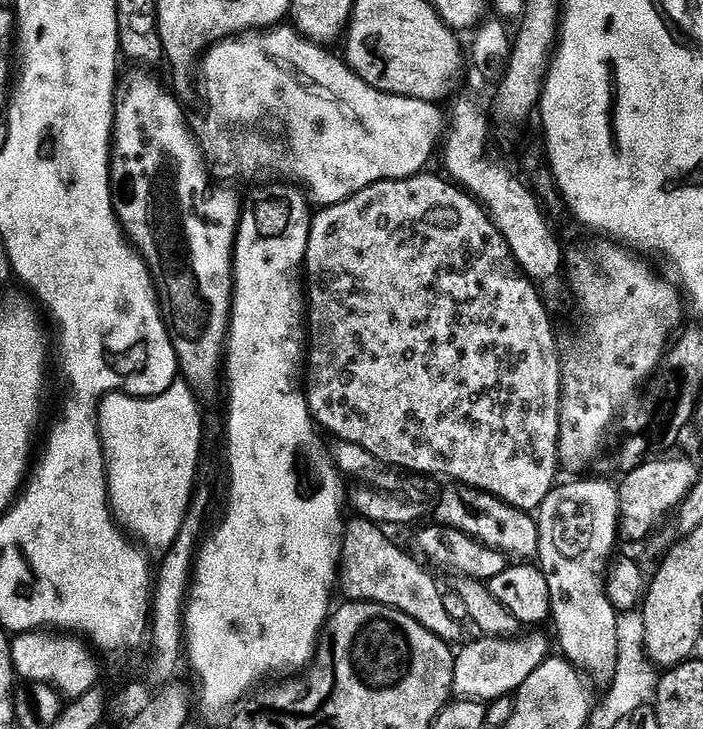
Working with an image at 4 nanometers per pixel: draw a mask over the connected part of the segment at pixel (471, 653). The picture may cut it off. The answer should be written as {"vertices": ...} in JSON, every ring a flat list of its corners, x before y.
{"vertices":[[540,630,533,632,536,632,533,636,524,636,521,640,516,640,517,638,479,638,480,640,474,641,473,644,466,645,455,657,453,693,460,698,473,698,481,702,491,702,500,697,511,697,523,686,526,678,530,678,530,674,534,674,534,670,538,670,538,666,549,659,547,638,540,633]]}

